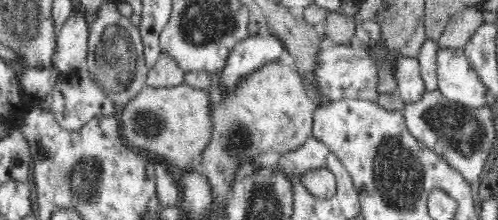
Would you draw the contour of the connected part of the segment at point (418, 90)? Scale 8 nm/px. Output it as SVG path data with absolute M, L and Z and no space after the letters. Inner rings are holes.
M400 56L393 65L393 76L406 104L418 101L426 92L418 58Z

